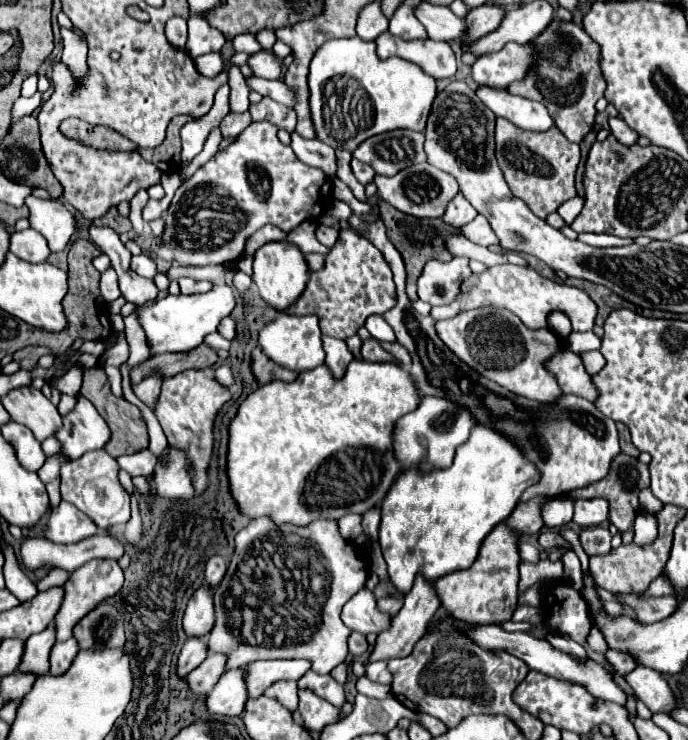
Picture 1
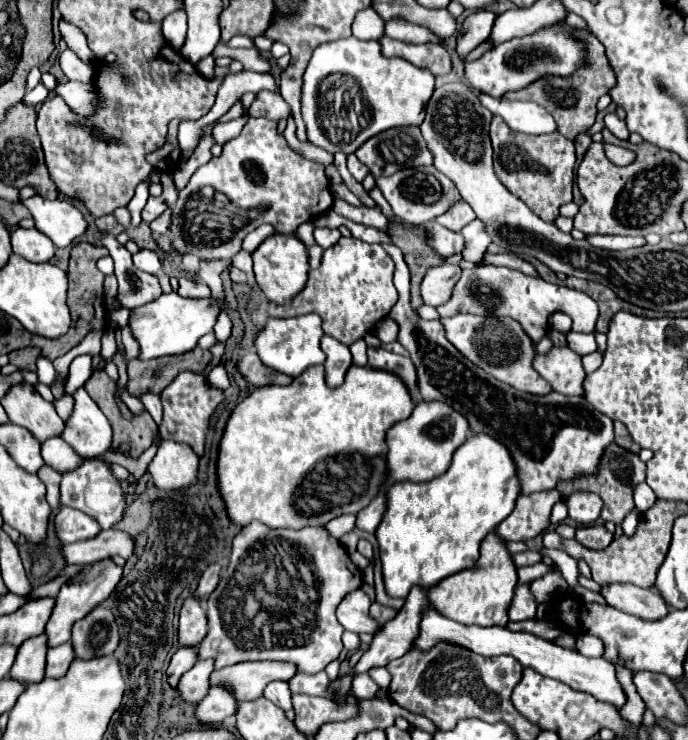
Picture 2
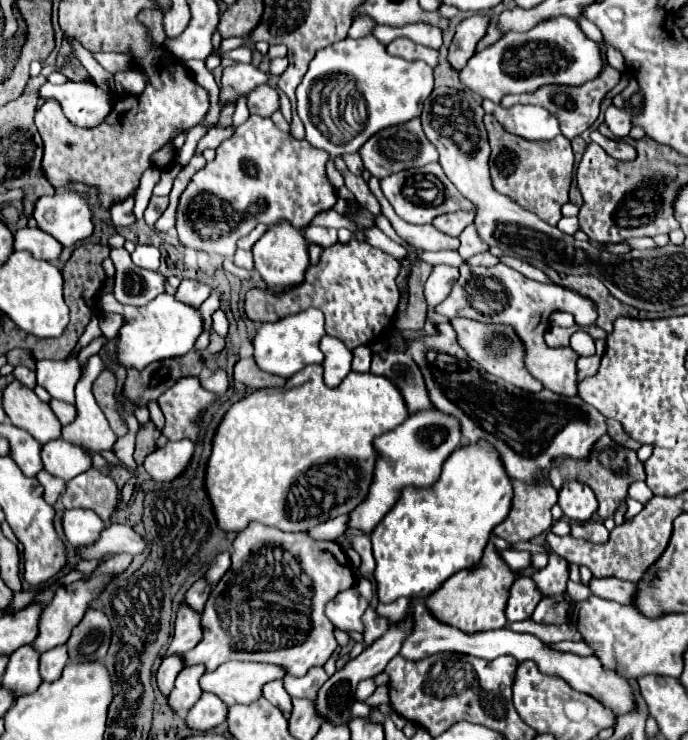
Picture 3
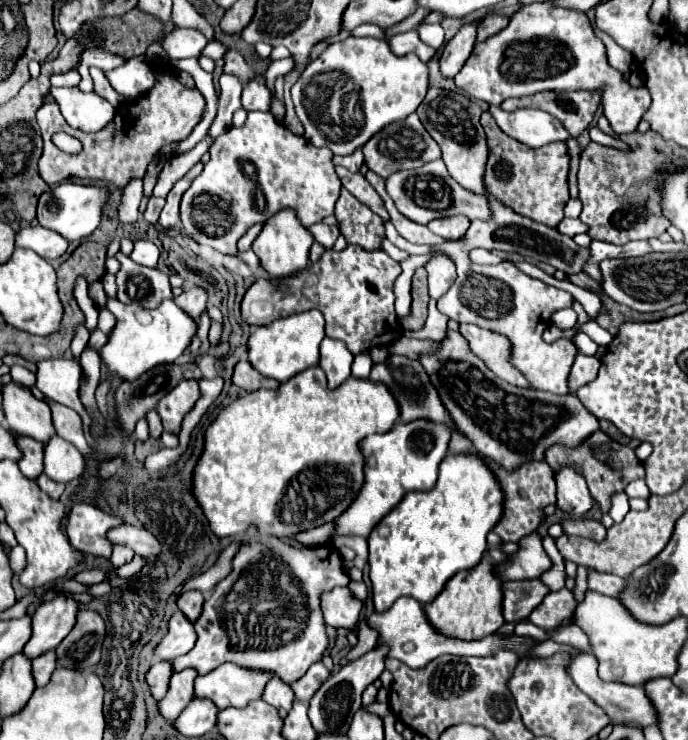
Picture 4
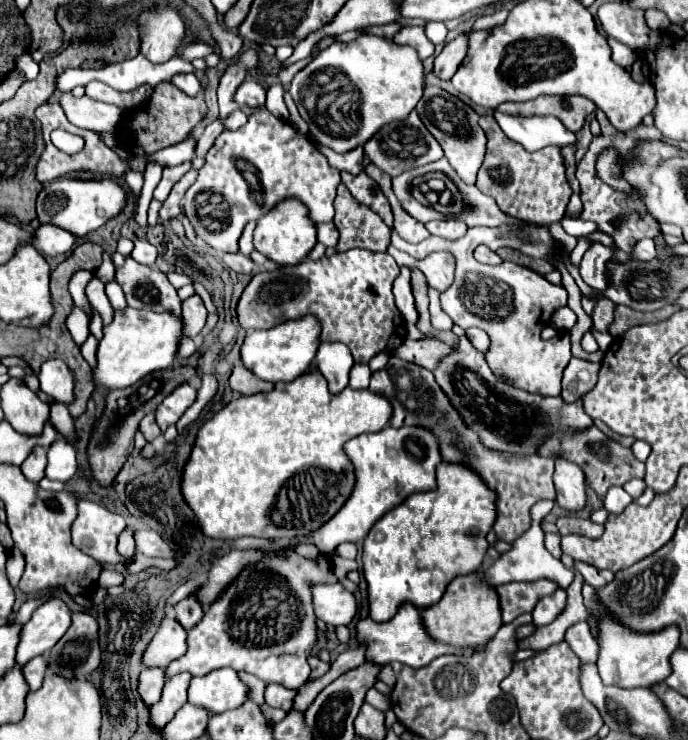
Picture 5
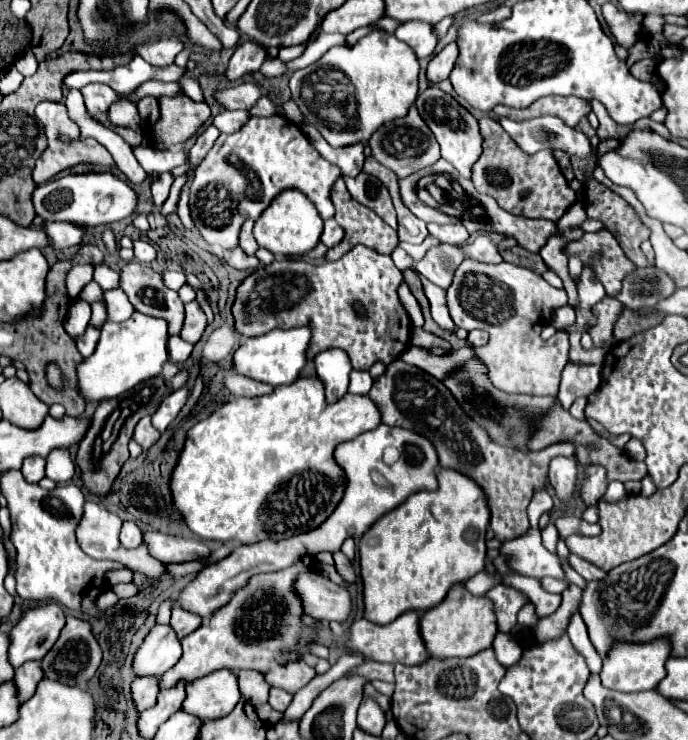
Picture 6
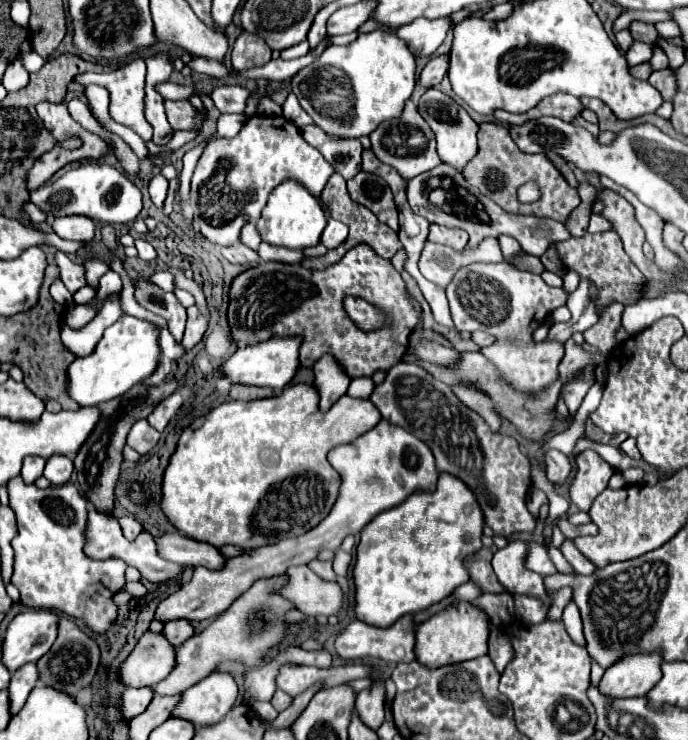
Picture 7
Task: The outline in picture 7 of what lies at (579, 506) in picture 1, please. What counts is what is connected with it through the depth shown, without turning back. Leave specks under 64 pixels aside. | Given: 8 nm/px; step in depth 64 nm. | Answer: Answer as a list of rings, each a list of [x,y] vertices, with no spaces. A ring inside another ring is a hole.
[[[548,450],[546,454],[544,454],[544,462],[546,462],[546,474],[548,474],[548,478],[554,482],[554,484],[558,484],[558,482],[564,482],[566,478],[568,478],[568,474],[570,474],[570,458],[568,456],[564,456],[562,452],[558,452],[558,450]]]

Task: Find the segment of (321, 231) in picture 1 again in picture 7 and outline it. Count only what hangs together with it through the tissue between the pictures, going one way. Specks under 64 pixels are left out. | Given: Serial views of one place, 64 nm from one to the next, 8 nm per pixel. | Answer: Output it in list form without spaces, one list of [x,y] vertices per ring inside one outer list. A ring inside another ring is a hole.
[[[328,218],[328,226],[324,228],[320,242],[332,250],[332,248],[338,248],[346,240],[346,236],[348,236],[348,226],[334,218]]]

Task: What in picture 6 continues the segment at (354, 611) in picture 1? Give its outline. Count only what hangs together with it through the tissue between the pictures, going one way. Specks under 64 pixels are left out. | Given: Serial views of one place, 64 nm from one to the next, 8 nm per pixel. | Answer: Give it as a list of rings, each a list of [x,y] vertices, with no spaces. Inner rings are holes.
[[[318,572],[300,574],[294,582],[296,594],[302,598],[306,614],[316,620],[344,620],[350,614],[348,592]]]

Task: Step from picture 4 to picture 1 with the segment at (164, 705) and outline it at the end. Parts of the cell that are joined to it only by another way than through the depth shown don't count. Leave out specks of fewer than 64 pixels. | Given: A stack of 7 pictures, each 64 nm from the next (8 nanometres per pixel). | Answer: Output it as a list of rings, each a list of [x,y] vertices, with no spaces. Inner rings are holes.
[[[210,654],[198,668],[194,668],[186,676],[186,684],[190,692],[198,696],[206,696],[208,692],[212,692],[214,684],[224,674],[224,664],[226,664],[224,654]]]

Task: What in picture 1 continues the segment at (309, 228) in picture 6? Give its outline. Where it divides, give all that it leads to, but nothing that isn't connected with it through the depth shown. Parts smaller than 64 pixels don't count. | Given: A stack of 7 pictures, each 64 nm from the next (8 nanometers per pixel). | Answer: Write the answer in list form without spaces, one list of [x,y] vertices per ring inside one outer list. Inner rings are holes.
[[[268,242],[262,248],[258,248],[258,252],[254,254],[254,274],[252,280],[256,282],[260,296],[264,302],[268,302],[272,308],[276,310],[284,310],[288,308],[306,288],[308,282],[308,264],[306,264],[306,256],[302,254],[302,250],[288,242]]]

